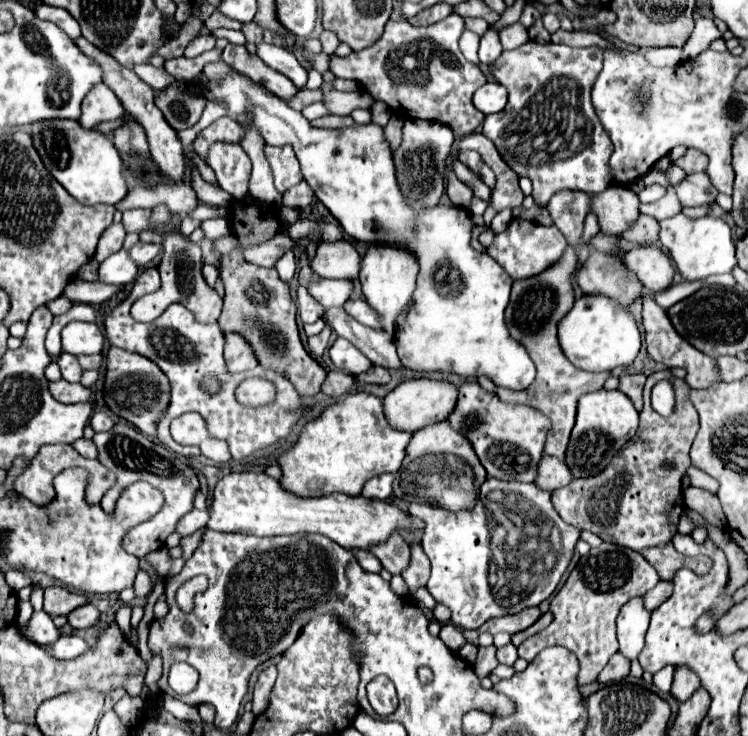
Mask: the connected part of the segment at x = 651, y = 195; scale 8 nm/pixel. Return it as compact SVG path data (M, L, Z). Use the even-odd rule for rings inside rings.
M646 186L646 188L638 194L638 198L640 198L640 202L656 202L656 200L660 200L664 194L666 194L666 188L662 188L662 186Z

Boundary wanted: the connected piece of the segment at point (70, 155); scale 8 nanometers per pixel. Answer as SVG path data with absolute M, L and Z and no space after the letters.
M44 120L32 124L32 140L48 172L80 202L94 204L118 204L128 194L124 178L122 158L114 142L98 130L86 130L76 120Z

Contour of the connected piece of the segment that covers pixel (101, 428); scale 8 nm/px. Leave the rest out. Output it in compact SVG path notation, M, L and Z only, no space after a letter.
M96 411L90 418L90 426L94 428L94 432L106 432L114 426L114 420L109 412Z

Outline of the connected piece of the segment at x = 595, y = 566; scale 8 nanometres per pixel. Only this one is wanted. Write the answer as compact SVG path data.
M602 542L598 548L592 548L586 556L582 556L576 568L570 572L568 580L560 588L560 592L550 602L550 612L554 620L548 628L530 636L518 646L518 656L530 662L536 652L548 646L564 646L572 654L576 654L580 662L578 684L592 684L600 670L608 664L610 656L618 652L618 640L614 636L614 620L620 614L620 608L636 598L644 596L650 588L660 582L656 570L640 556L624 546Z

